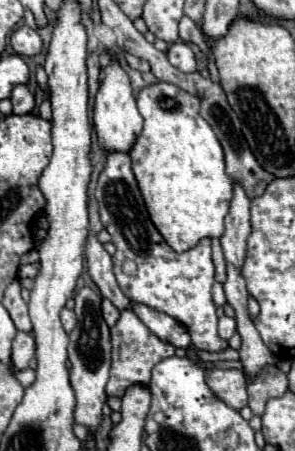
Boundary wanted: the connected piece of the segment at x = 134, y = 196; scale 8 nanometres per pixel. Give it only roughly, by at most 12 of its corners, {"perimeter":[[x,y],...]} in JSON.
{"perimeter":[[127,153],[97,181],[113,273],[129,299],[217,335],[211,239],[183,253],[149,219]]}

